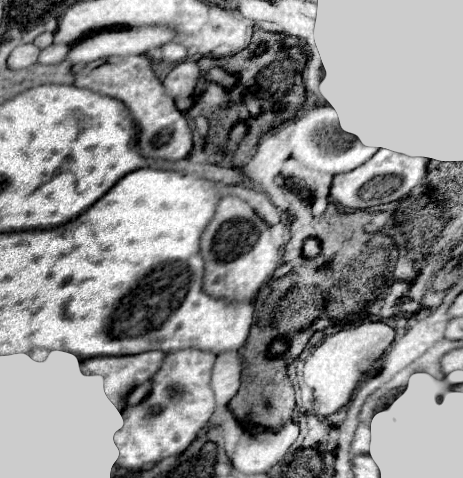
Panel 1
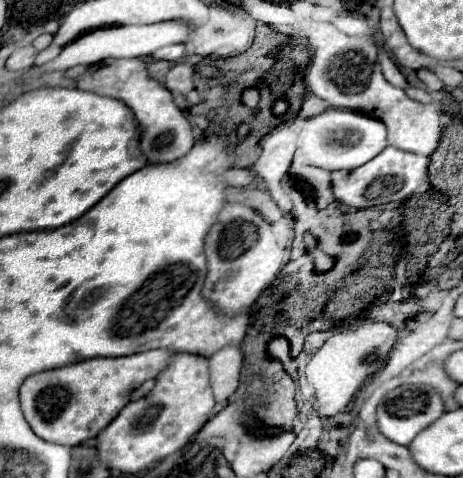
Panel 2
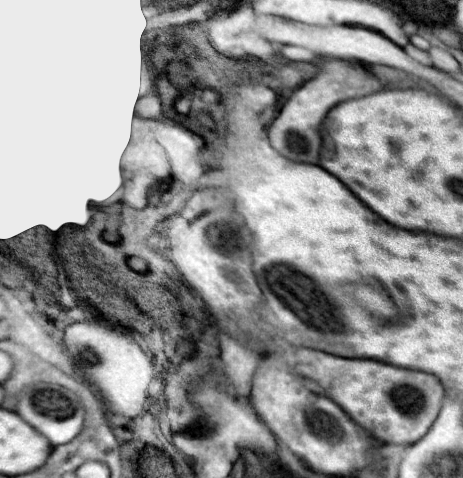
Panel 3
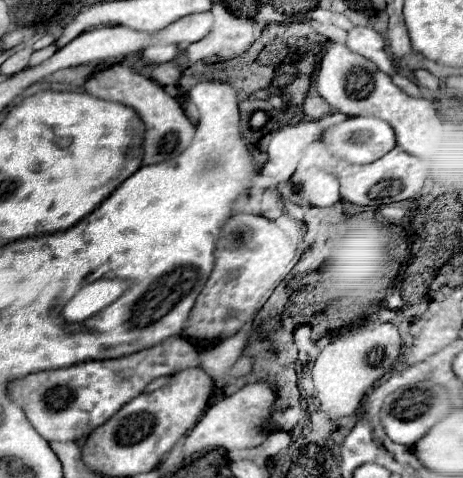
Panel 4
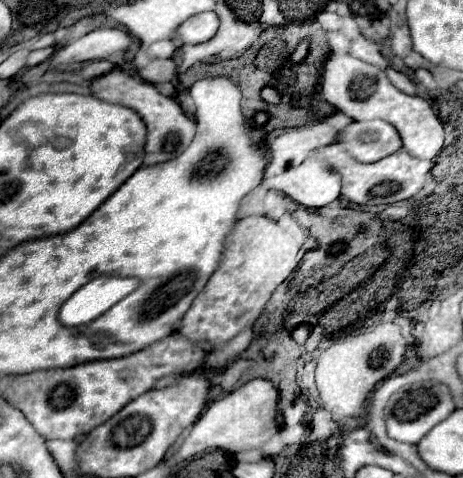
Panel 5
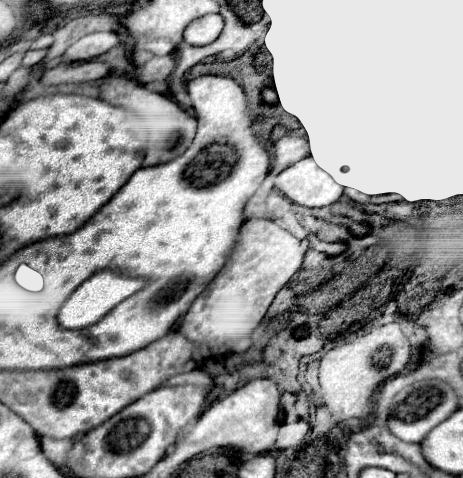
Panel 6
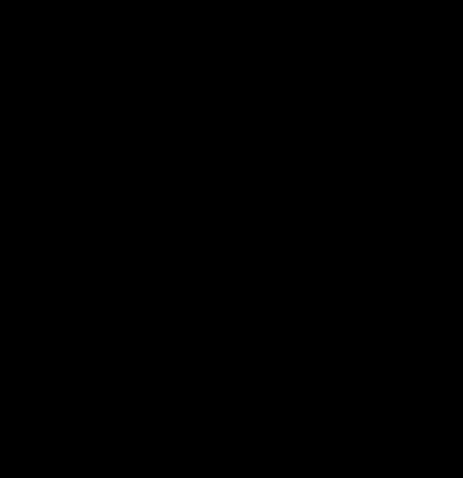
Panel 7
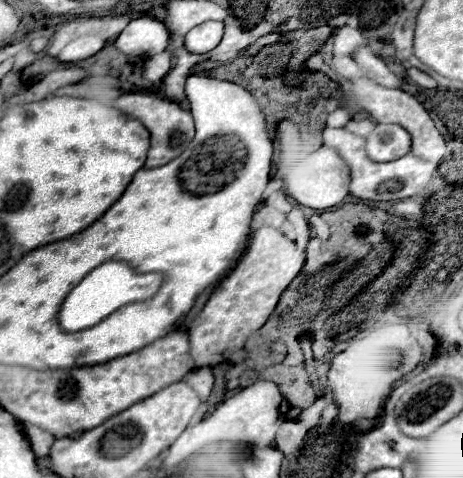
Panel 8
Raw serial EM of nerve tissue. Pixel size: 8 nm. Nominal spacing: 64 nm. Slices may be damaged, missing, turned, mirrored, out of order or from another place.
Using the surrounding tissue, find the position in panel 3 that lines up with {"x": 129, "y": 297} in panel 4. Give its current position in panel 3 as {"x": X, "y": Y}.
{"x": 333, "y": 297}

